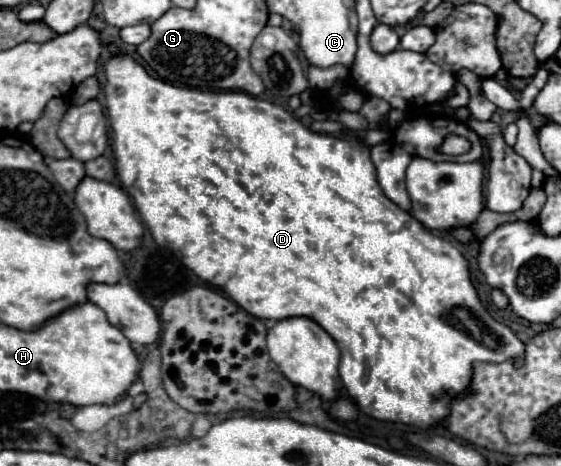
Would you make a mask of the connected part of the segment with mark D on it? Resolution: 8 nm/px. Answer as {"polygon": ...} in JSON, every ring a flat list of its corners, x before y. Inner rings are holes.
{"polygon":[[130,54,110,56,104,64,106,84,106,110,112,128,112,150,116,158,116,174,134,200,144,224,150,228,158,246,168,248,184,266,188,266,206,284,222,288,238,306,252,312,262,320,282,320,288,316,308,316,316,320,340,348,339,374,356,400,356,404,372,418,386,422,402,422,414,426,438,424,450,408,450,400,464,394,472,376,472,362,520,362,524,356,524,344,514,332,492,320,492,316,480,304,480,298,470,282,468,262,448,240,432,234,412,214,398,208,392,200,384,198,376,180,376,168,370,162,370,148,358,142,346,142,332,135,312,132,300,120,296,120,286,108,268,100,254,98,246,92,204,92,196,88,182,88,170,82,152,78,144,66],[444,396,444,402,436,402]]}

